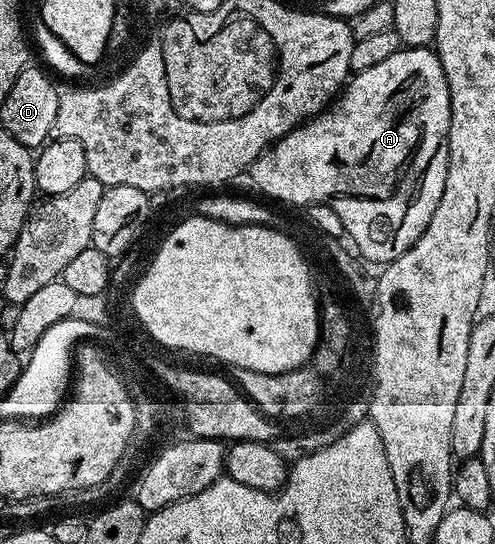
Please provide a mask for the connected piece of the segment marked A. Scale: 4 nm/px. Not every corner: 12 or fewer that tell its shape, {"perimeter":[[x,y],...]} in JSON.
{"perimeter":[[431,47],[355,73],[250,177],[398,259],[446,186]]}

